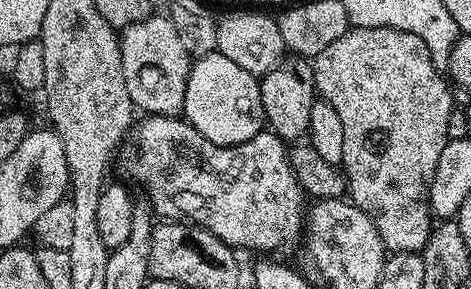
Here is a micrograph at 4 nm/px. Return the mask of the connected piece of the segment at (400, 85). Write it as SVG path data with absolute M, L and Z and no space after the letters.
M356 26L347 29L343 36L314 57L313 65L315 93L337 110L344 129L341 170L346 177L350 201L373 220L388 251L422 251L433 229L428 186L434 178L438 156L448 142L446 125L453 109L448 79L433 64L421 36L393 28Z

